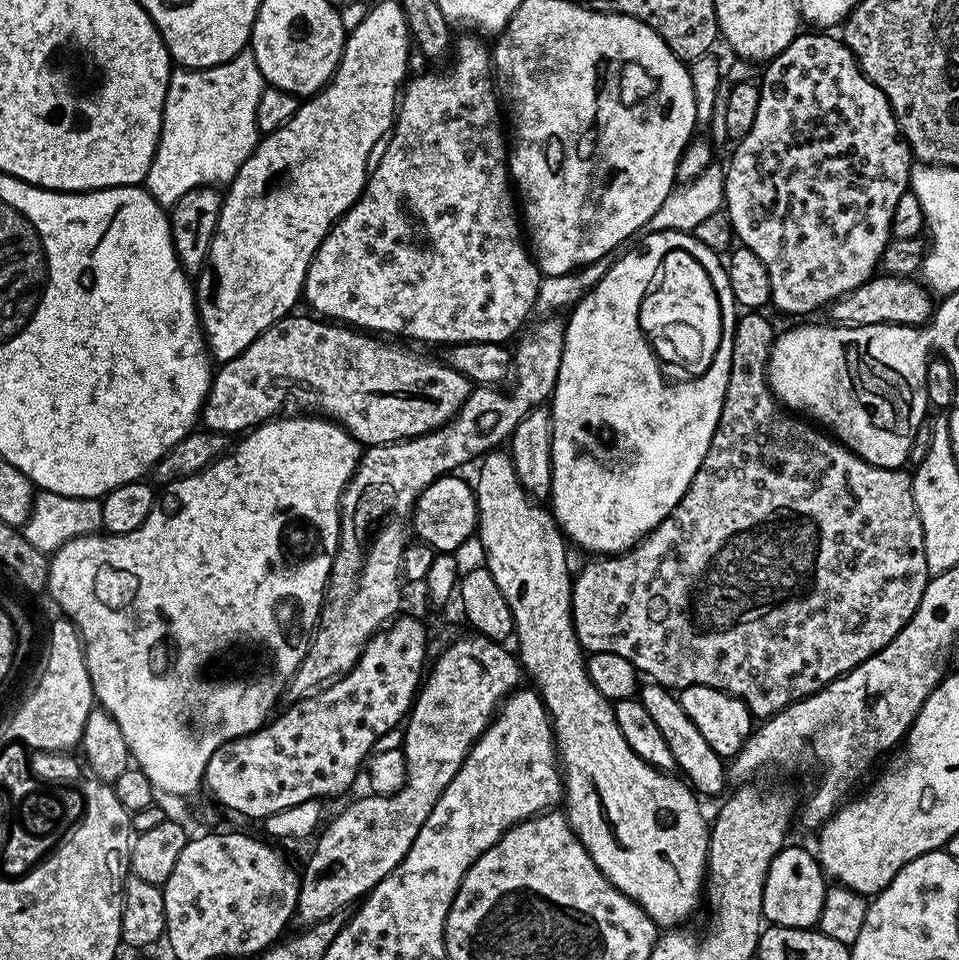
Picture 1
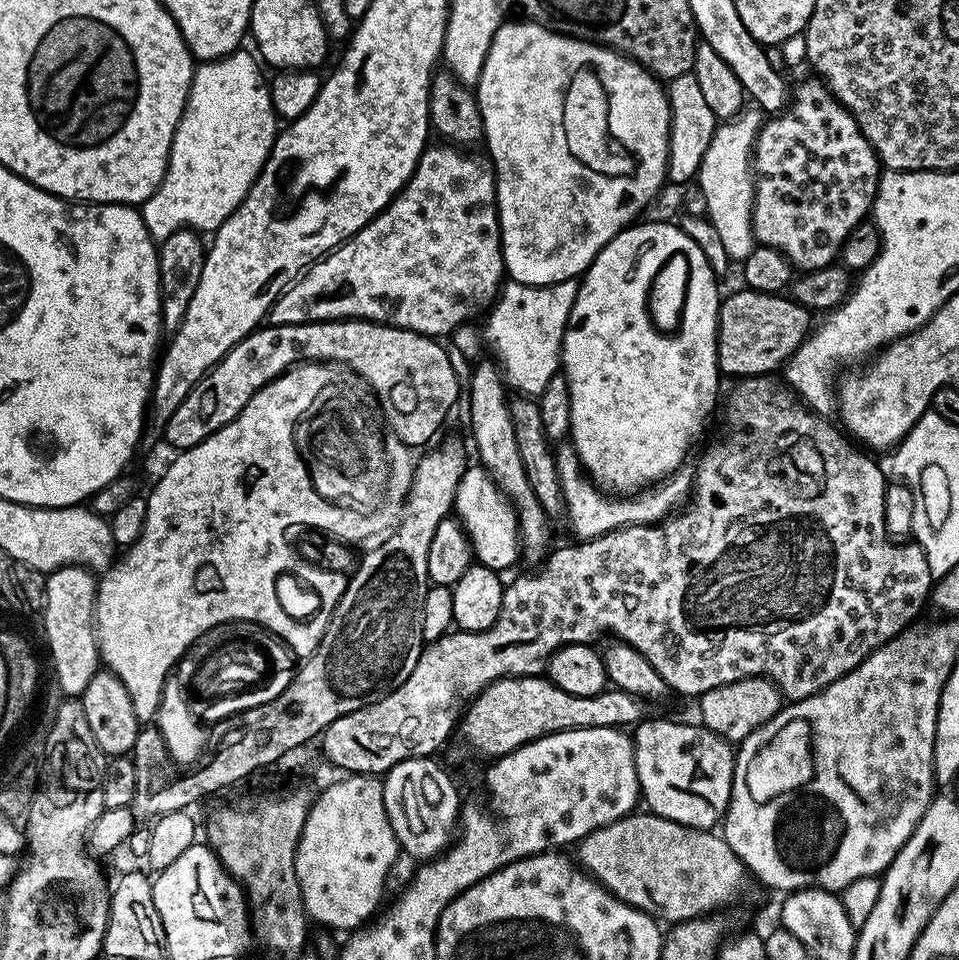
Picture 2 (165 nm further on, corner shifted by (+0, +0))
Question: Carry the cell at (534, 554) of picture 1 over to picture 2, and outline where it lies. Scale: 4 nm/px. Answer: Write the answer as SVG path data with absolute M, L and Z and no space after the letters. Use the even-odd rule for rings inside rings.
M495 363L480 364L472 372L472 381L466 384L466 400L468 396L468 416L472 419L472 440L476 443L476 452L480 455L479 463L492 475L492 480L504 491L516 510L516 520L520 524L520 547L523 559L540 562L549 551L548 515L542 510L534 490L530 486L530 478L526 478L526 470L522 466L522 458L518 455L518 442L514 438L514 422L508 409L509 393L504 393L506 380L501 369Z

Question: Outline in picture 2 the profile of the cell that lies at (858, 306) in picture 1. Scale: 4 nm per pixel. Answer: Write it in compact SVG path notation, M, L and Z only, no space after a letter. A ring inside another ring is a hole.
M741 287L740 292L732 292L720 302L720 321L716 341L720 343L718 350L718 366L725 377L743 378L745 376L763 376L775 373L788 359L795 357L800 351L802 342L810 335L814 327L813 313L799 304L798 301L784 294L775 292L753 292L750 288Z

